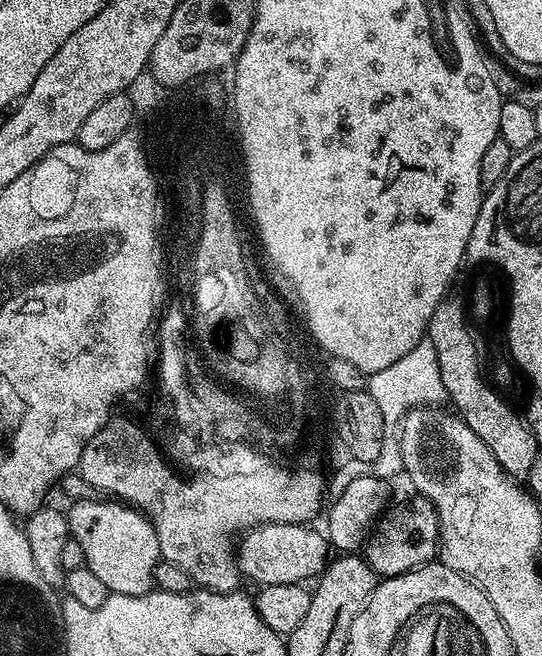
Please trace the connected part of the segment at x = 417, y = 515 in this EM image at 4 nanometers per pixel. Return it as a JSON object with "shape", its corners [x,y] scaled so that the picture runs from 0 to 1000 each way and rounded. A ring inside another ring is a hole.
{"shape":[[[768,753],[762,758],[762,762],[745,762],[740,768],[725,767],[701,791],[692,794],[668,837],[672,852],[690,867],[696,880],[740,878],[806,852],[812,791],[784,756]]]}

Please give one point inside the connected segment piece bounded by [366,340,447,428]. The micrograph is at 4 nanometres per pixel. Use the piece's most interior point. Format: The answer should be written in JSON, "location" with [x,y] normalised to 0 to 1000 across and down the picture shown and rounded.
{"location":[766,579]}

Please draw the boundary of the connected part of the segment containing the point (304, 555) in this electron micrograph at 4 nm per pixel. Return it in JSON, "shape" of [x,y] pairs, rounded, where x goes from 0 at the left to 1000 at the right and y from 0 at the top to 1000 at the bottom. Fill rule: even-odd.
{"shape":[[[482,799],[465,802],[441,819],[443,835],[434,837],[435,863],[452,886],[467,884],[472,893],[496,890],[498,893],[528,893],[530,890],[561,890],[568,884],[581,886],[598,877],[600,866],[609,858],[609,831],[603,816],[590,811],[583,802],[568,799]]]}

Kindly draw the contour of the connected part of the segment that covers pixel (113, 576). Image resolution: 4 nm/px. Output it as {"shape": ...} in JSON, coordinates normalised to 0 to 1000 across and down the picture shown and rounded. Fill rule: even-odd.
{"shape":[[[181,759],[188,762],[148,762],[133,776],[124,776],[122,785],[125,790],[125,809],[129,813],[131,822],[137,822],[151,831],[151,845],[155,846],[157,861],[166,867],[173,869],[173,875],[188,887],[196,887],[201,904],[218,909],[260,909],[271,902],[282,901],[284,896],[284,869],[288,861],[297,858],[299,849],[295,846],[295,834],[292,832],[292,814],[288,813],[288,805],[279,796],[275,796],[271,787],[264,780],[227,767],[216,765],[207,759]]]}

